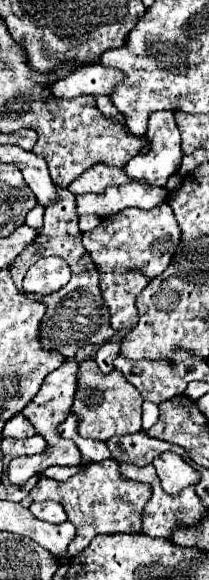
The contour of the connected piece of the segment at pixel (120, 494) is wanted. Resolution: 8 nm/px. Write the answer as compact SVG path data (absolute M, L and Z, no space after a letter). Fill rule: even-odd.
M106 459L106 461L98 461L98 463L88 463L82 471L78 471L76 475L72 475L68 481L56 481L56 479L48 479L42 477L42 481L38 481L34 485L34 489L30 491L32 501L58 501L64 509L68 519L74 523L76 527L76 537L68 547L68 555L74 557L74 553L82 553L82 549L86 549L86 545L90 545L90 541L100 535L100 533L142 533L142 509L148 503L148 499L152 497L152 489L150 485L142 485L138 481L126 481L122 477L120 471L120 463L114 459Z

